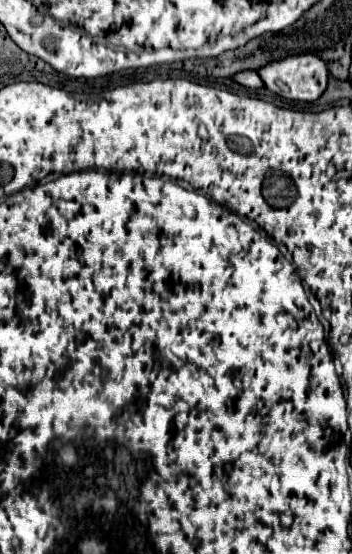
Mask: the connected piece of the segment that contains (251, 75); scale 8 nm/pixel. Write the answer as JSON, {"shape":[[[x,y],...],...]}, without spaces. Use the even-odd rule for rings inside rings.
{"shape":[[[242,71],[242,73],[234,75],[234,81],[238,81],[240,85],[244,85],[248,89],[260,89],[260,87],[264,87],[264,83],[262,83],[262,79],[260,79],[260,75],[256,71]]]}

